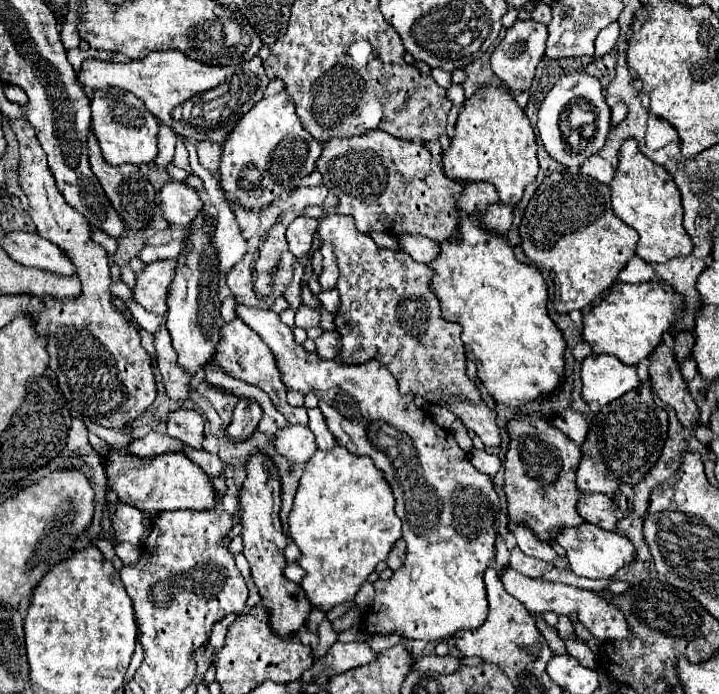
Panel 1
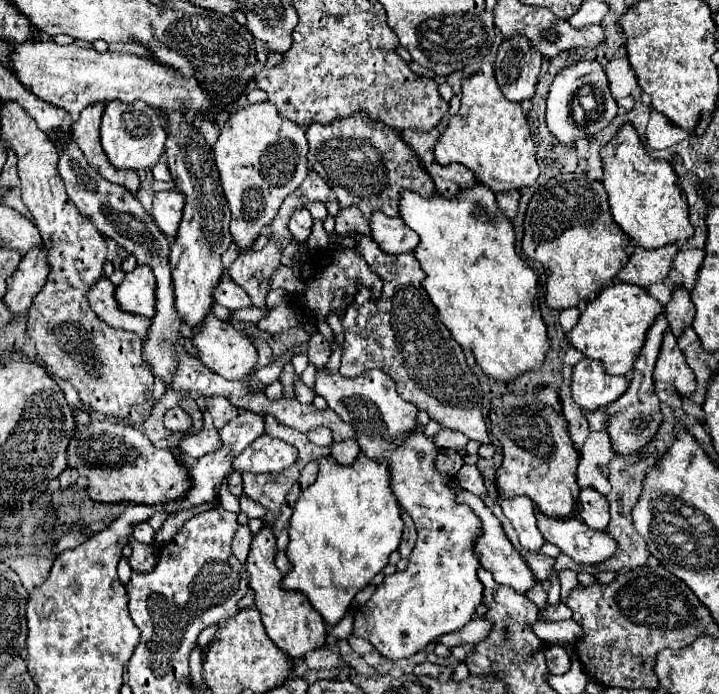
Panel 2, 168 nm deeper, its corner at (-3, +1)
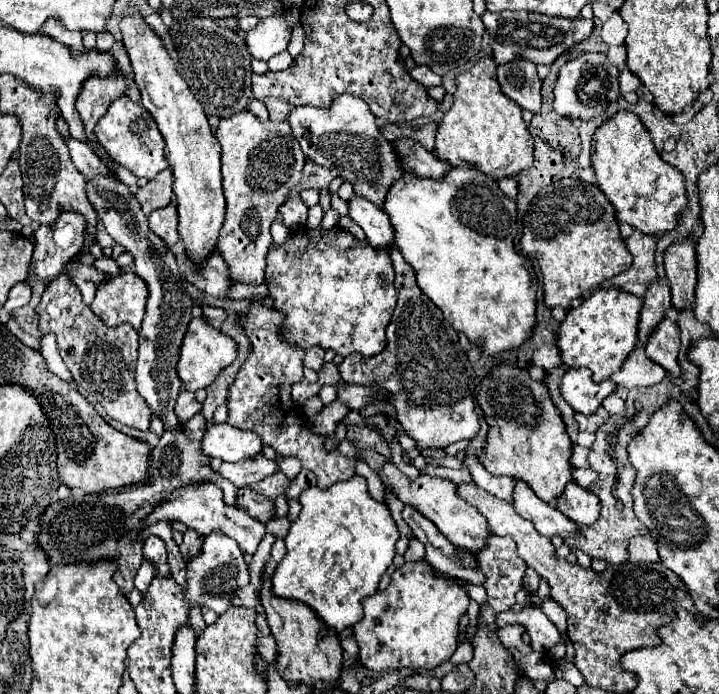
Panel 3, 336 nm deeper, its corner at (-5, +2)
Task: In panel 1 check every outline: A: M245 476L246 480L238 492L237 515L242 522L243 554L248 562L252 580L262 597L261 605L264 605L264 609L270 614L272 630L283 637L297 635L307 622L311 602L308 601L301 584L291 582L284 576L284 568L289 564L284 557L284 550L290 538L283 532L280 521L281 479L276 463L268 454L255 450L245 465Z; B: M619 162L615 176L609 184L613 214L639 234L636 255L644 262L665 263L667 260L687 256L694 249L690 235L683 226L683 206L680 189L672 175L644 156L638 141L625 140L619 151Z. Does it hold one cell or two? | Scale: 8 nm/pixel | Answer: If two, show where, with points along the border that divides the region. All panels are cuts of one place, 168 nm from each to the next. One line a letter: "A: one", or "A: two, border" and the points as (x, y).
A: one
B: one

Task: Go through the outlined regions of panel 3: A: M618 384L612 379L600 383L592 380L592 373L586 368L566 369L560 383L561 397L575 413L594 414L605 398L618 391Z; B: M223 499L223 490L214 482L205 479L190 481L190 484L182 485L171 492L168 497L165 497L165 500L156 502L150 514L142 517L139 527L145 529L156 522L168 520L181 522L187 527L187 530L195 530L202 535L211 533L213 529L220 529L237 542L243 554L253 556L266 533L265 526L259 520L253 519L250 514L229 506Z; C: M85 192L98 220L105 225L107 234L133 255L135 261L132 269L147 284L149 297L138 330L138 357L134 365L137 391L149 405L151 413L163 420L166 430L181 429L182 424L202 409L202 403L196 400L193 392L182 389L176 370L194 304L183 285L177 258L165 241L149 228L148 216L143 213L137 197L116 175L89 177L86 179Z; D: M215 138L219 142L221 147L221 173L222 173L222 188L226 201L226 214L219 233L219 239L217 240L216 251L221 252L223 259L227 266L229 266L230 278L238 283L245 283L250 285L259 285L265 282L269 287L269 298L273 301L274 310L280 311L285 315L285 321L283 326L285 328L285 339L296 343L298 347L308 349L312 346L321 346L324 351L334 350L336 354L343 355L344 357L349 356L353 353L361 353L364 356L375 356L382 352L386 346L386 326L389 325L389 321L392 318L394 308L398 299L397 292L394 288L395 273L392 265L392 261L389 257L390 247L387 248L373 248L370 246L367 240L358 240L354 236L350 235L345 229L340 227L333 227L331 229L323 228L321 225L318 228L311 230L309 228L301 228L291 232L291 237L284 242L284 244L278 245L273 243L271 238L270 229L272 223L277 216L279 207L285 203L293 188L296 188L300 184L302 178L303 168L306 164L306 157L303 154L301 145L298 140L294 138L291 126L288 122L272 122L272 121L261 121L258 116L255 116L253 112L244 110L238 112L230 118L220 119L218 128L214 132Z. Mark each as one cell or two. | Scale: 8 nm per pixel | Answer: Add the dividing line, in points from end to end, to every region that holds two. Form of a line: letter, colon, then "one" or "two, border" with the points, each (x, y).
A: one
B: one
C: two, border (182, 389), (178, 393), (173, 407), (174, 414), (181, 425)
D: two, border (272, 242), (265, 259), (264, 281)

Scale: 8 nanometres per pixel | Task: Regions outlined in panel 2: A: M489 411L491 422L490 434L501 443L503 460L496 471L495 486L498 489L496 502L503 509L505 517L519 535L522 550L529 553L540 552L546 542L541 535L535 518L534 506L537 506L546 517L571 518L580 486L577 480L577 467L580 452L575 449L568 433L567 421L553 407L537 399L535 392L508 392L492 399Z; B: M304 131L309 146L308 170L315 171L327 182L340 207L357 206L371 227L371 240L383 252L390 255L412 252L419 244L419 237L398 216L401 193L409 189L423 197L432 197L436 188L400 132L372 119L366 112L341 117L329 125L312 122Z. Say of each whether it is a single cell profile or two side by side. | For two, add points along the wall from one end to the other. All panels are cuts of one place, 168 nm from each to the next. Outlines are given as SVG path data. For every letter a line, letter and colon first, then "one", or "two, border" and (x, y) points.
A: two, border (498, 494), (501, 493), (505, 496), (525, 495), (534, 505)
B: two, border (397, 216), (387, 216), (383, 212), (375, 210), (368, 219)

